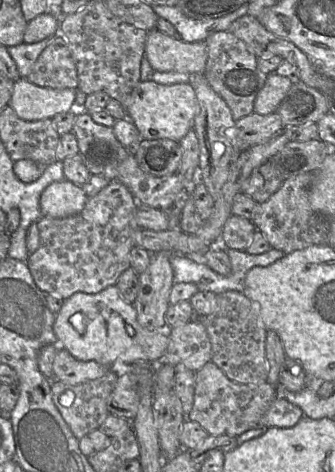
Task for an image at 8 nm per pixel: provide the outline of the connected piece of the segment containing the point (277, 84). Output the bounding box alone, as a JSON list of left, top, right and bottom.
[254,74,293,115]

